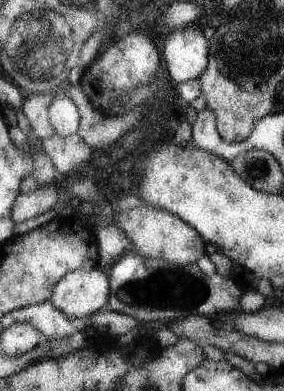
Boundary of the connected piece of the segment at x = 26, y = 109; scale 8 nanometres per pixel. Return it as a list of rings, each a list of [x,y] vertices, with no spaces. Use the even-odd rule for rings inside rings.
[[[36,93],[23,102],[22,114],[28,119],[31,130],[37,139],[47,139],[55,133],[47,113],[48,105],[52,102],[53,96]]]

